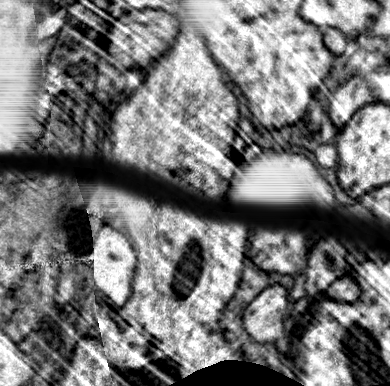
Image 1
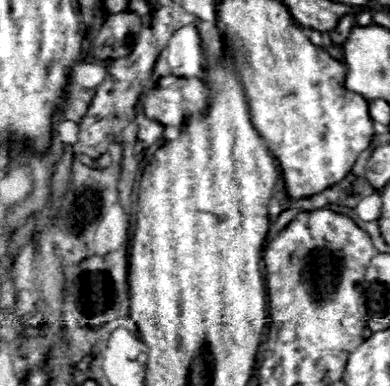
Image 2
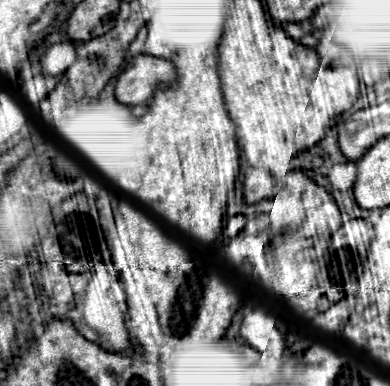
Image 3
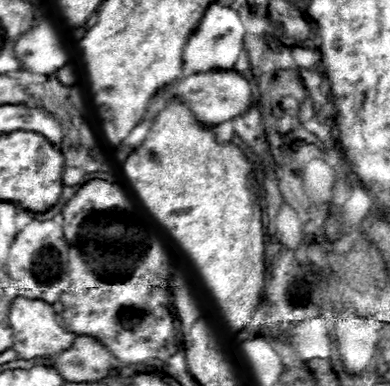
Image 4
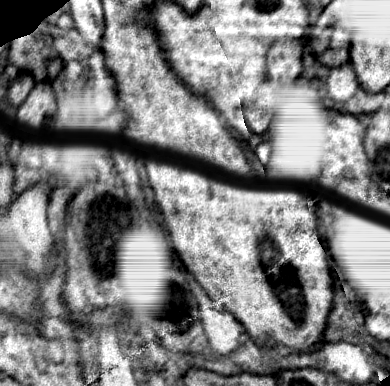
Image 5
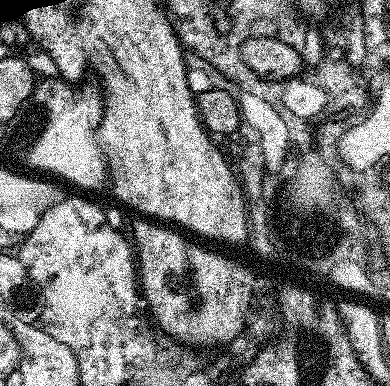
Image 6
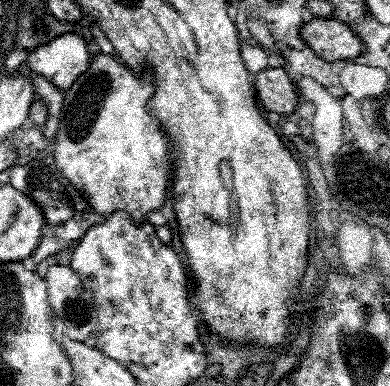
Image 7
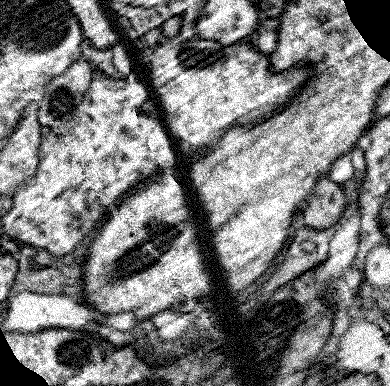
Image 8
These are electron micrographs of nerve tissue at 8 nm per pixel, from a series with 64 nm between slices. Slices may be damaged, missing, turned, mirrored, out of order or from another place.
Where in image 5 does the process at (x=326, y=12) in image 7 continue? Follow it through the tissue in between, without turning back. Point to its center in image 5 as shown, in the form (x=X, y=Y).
(x=24, y=84)

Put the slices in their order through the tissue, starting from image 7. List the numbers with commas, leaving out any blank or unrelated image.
7, 6, 8, 5, 3, 2, 1, 4

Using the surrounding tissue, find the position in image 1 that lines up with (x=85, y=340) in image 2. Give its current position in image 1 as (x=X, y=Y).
(x=75, y=283)

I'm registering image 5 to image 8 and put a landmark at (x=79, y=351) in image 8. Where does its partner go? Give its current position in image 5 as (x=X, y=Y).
(x=295, y=385)

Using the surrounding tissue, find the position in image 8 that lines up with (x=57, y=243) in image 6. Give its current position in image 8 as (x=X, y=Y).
(x=121, y=109)

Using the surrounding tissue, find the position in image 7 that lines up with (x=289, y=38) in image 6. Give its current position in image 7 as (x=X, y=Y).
(x=339, y=16)

